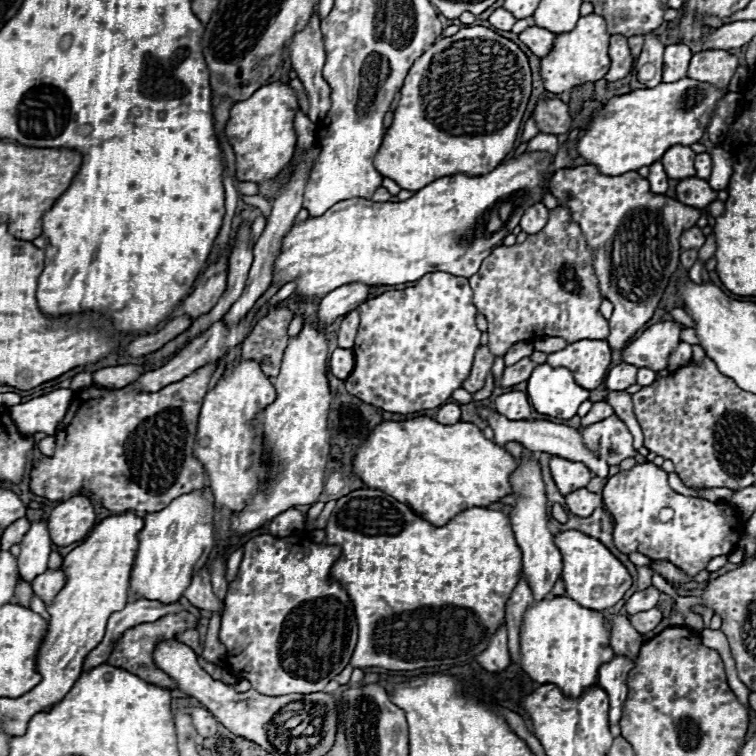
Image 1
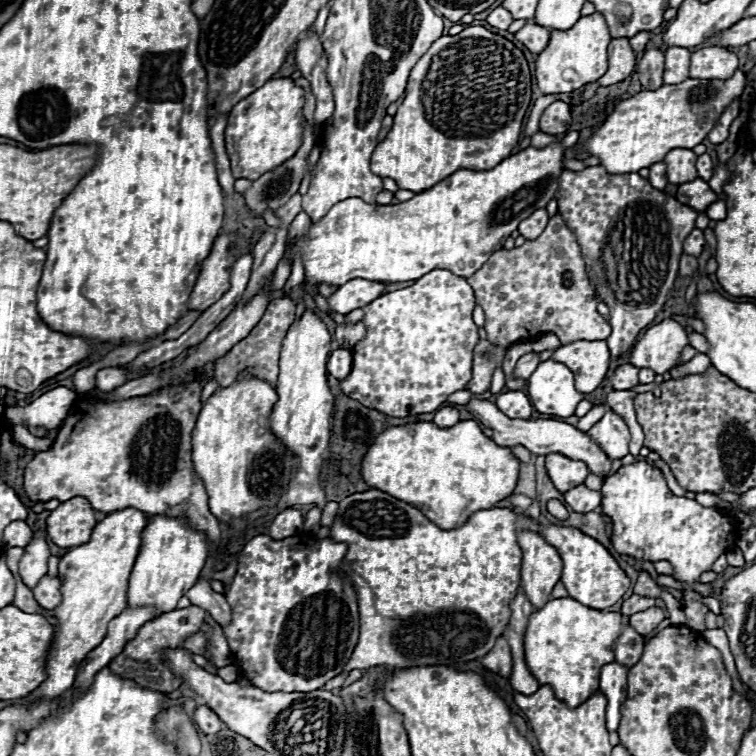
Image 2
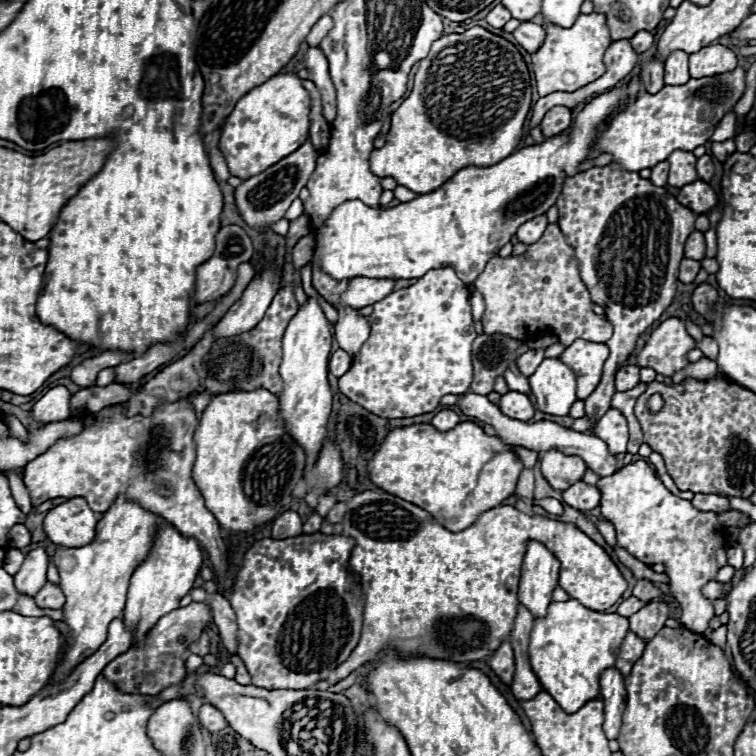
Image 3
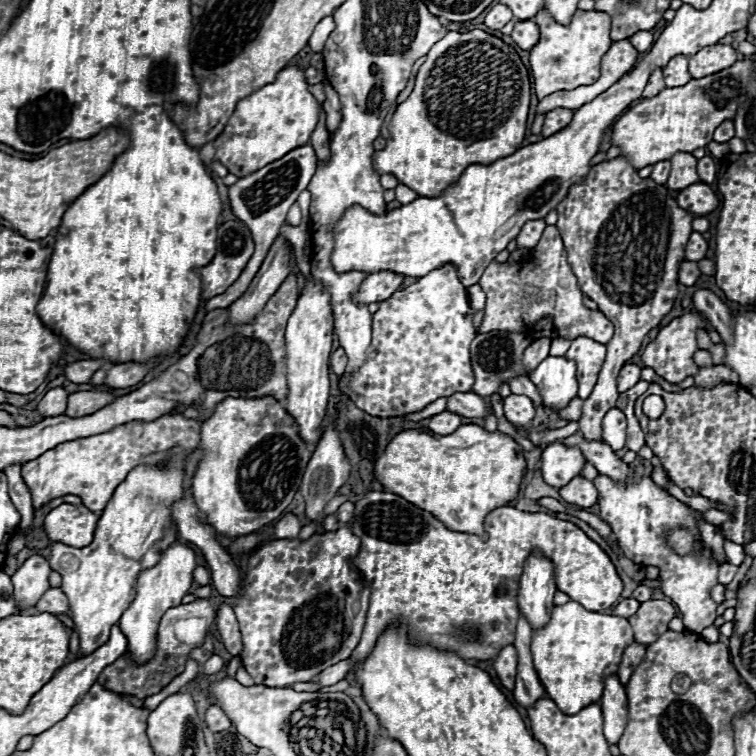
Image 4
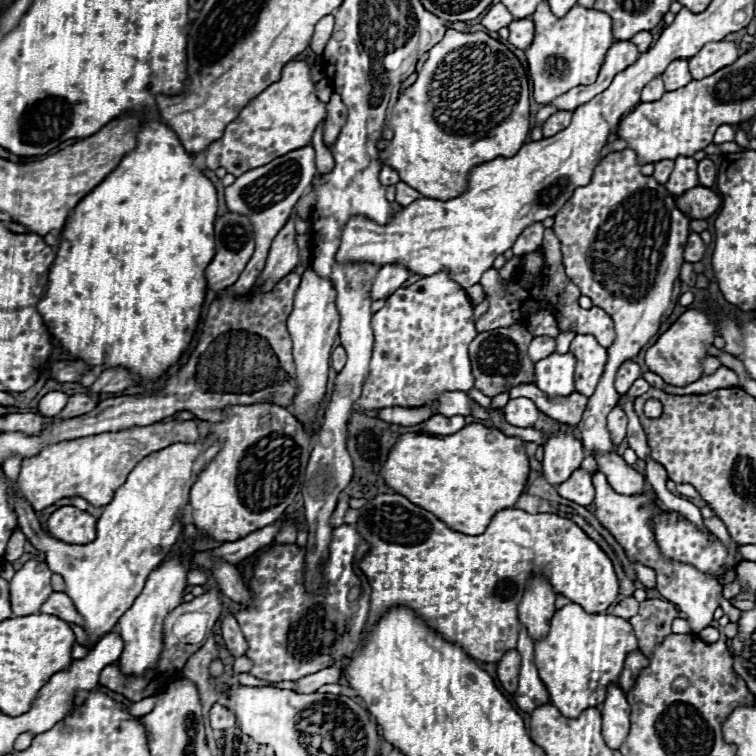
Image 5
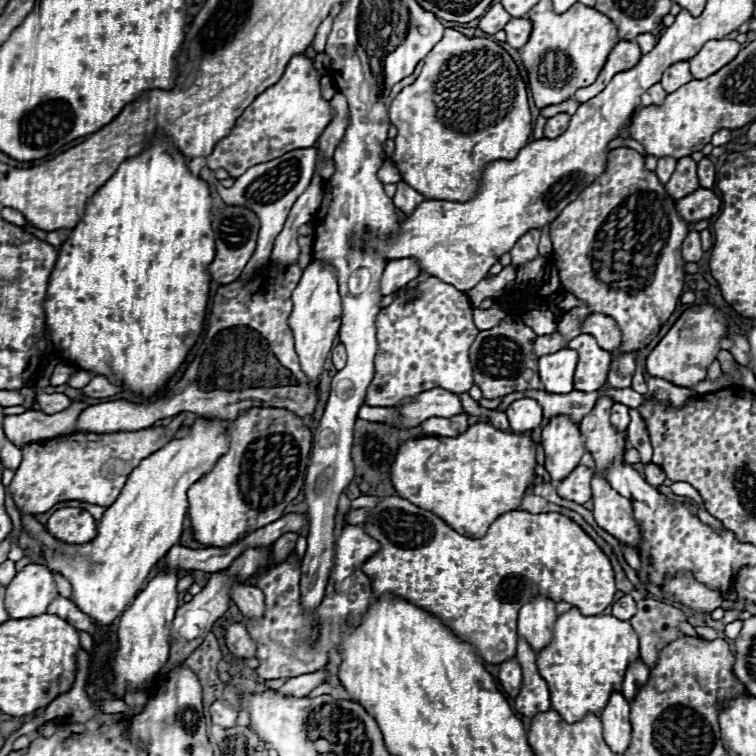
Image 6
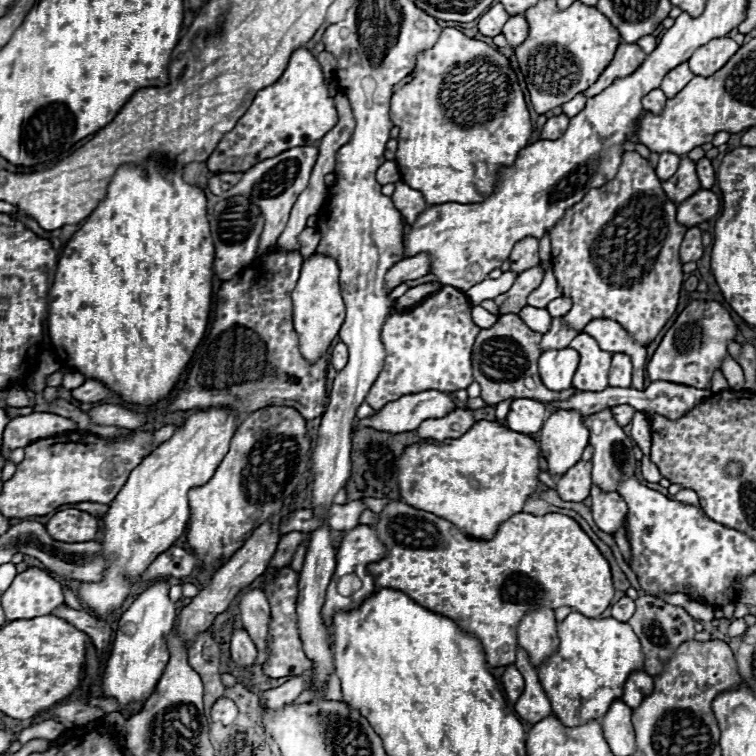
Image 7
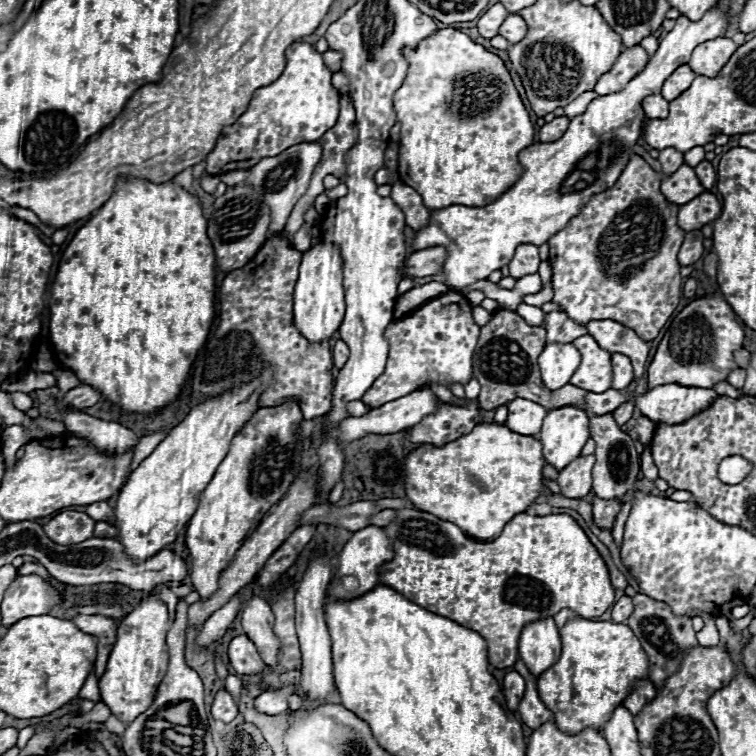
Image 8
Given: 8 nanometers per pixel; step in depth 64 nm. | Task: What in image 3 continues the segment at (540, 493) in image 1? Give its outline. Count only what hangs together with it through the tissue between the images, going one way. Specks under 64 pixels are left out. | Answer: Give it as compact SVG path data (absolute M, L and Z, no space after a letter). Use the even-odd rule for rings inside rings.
M528 542L528 550L522 564L522 578L518 588L518 600L534 618L546 616L546 608L552 602L552 592L558 586L560 562L540 542Z

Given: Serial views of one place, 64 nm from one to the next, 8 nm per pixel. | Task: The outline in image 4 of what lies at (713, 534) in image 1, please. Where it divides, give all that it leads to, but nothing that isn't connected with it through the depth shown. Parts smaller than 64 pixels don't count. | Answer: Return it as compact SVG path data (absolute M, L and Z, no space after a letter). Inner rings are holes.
M644 466L634 468L634 478L638 482L628 488L618 486L616 482L612 482L608 476L602 476L602 474L594 478L594 486L598 488L600 518L612 528L626 558L644 566L656 566L660 570L660 576L658 576L660 590L678 606L686 628L690 632L700 634L704 628L712 626L716 620L718 604L710 598L710 590L718 584L718 566L716 562L704 562L700 558L702 554L710 552L710 548L702 540L696 540L698 554L678 556L672 552L672 548L666 544L666 532L670 528L682 526L682 528L688 528L696 538L700 538L700 532L696 528L696 522L690 510L686 508L686 504L662 492L650 480L650 472Z

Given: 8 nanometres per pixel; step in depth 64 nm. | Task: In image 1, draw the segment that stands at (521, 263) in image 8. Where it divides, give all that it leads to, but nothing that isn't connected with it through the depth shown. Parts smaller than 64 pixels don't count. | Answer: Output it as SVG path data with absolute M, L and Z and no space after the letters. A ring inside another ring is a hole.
M538 202L526 210L526 214L520 220L520 228L526 234L534 234L546 226L546 220L548 220L548 208L542 202Z

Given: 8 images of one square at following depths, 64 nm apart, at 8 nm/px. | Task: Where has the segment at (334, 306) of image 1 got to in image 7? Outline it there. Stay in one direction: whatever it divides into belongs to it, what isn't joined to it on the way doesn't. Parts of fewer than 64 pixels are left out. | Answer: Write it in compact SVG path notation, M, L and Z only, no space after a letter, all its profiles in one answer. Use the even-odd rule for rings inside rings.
M426 254L408 256L408 258L400 260L394 268L390 268L390 272L386 274L386 284L392 290L392 288L396 288L402 282L422 278L422 276L426 276L430 272L432 272L430 270L430 256L426 256Z

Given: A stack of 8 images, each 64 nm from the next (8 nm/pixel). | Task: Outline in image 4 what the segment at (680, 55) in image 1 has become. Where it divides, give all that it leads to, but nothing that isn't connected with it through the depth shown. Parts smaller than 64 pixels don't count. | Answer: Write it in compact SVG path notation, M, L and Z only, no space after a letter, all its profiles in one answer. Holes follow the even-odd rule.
M674 56L668 66L664 68L664 80L668 88L676 88L676 86L684 86L692 80L692 76L688 74L688 58L686 56Z

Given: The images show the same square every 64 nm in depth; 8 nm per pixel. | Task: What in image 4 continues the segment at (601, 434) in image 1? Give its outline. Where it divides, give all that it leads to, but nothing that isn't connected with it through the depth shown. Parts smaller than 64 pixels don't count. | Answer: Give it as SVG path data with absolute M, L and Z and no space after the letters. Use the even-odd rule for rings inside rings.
M612 408L604 416L602 438L606 440L606 444L612 446L612 450L624 448L624 440L626 440L626 416L622 414L622 410Z

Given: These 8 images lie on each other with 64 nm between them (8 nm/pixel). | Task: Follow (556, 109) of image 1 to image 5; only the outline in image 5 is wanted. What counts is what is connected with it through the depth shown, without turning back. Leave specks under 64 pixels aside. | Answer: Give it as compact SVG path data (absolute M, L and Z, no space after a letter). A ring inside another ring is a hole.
M560 110L560 112L552 114L542 126L544 138L550 138L550 136L562 132L562 128L566 128L570 124L570 118L572 118L572 112L568 112L568 110Z

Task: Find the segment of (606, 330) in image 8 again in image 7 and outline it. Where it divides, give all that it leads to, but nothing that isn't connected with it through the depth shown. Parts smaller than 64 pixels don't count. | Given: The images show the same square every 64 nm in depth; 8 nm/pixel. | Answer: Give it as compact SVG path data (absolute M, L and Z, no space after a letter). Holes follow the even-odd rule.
M598 318L590 320L584 328L586 334L594 336L594 340L600 344L606 352L624 352L632 358L634 370L636 370L636 382L632 386L636 390L644 390L644 366L646 366L646 346L638 344L618 322L610 318Z

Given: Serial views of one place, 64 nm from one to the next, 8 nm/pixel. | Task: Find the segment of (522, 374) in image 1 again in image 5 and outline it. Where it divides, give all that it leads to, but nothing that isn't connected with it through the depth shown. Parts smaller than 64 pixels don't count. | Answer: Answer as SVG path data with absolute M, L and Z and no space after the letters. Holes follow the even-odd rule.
M536 336L528 348L528 354L530 354L530 360L532 362L538 362L546 356L550 356L552 352L556 350L556 338L550 338L550 336Z

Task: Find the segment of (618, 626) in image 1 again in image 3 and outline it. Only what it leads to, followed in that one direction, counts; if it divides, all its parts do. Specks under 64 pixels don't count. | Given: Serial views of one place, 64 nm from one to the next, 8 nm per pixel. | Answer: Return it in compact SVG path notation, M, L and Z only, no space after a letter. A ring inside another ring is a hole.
M628 632L628 636L626 636L624 642L622 642L618 660L616 660L616 668L622 672L622 676L628 676L628 674L630 674L632 666L634 666L636 660L642 656L644 648L646 648L646 642L640 640L634 632Z

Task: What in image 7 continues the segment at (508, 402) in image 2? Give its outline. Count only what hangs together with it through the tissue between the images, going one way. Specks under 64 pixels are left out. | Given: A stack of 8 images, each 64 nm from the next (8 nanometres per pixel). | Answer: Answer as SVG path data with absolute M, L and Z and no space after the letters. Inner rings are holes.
M516 398L510 404L506 426L520 434L534 434L542 428L544 414L546 414L546 404L530 398Z

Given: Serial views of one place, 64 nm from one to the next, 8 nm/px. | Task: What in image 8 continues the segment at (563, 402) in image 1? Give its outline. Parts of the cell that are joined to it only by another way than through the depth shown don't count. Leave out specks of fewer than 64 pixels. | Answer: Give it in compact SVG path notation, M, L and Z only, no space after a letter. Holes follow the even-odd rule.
M546 344L538 356L542 380L550 390L562 388L570 382L580 364L580 352L574 344Z

